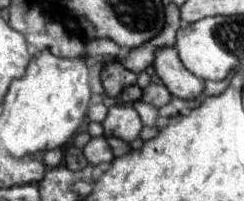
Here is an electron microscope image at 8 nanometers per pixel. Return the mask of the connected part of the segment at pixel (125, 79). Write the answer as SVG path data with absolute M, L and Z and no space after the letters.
M109 61L107 67L101 73L101 79L103 79L105 93L109 97L117 97L123 91L123 87L133 85L137 81L137 75L131 73L131 71L127 71L127 69L123 69L119 63Z

